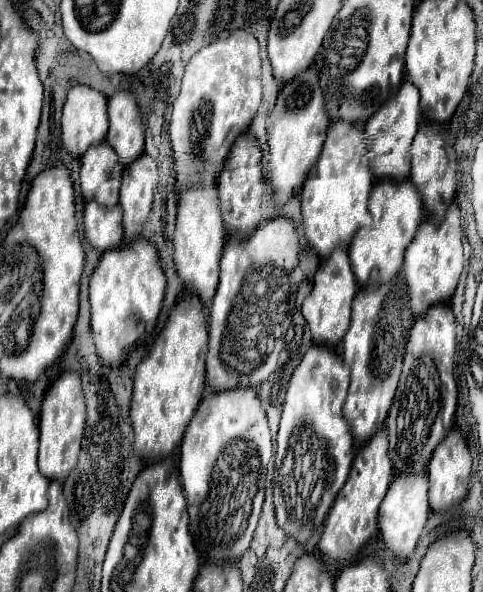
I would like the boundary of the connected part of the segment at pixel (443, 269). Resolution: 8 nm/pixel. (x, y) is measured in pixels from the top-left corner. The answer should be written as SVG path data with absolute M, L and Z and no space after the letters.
M451 202L447 206L445 218L437 224L433 218L427 218L421 222L411 246L405 250L405 262L403 262L403 274L405 282L409 288L409 298L411 298L411 310L413 314L423 314L427 308L439 304L439 302L449 302L459 276L463 268L463 232L461 232L461 212L457 202Z

